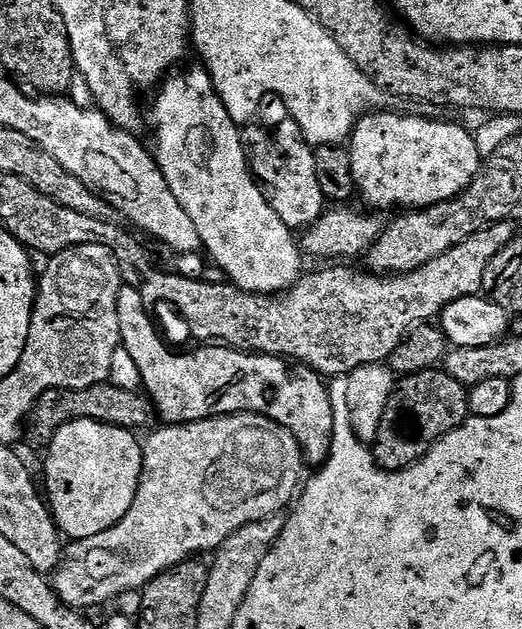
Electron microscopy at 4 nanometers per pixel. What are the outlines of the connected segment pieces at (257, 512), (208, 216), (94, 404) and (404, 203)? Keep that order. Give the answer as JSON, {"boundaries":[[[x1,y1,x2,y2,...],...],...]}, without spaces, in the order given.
{"boundaries":[[[235,412,229,416,211,416,208,420,198,420,189,424,160,426,160,429,148,441,146,439,143,441,142,447,144,473,140,476,140,485,134,494,134,502,130,506,130,510,126,510,126,518,122,518,122,522,110,526,110,530,102,530,102,534,94,534,94,538,69,543,63,553,60,566,54,573,54,587,57,596,72,608,89,610,88,608,94,607,95,604,104,604,107,600,114,599,116,595,117,599,125,592,143,589,144,585,150,583,159,572,165,572,166,569,173,568,176,564,181,564,183,560,195,557,197,554,204,554,200,552,215,553,216,549,222,546,222,542,226,542,226,538,230,538,230,534,242,530,242,526,264,520,267,516,283,513,285,511,283,508,287,509,293,503,294,497,301,487,302,477,305,475,304,468,306,469,304,453,294,438,294,434,290,434,290,430,286,430,268,416,260,416,256,412]],[[203,67,176,75,169,75,155,93,156,101,152,104,152,124,156,127,154,155,170,190,198,226,203,251,208,251,213,262,228,275,225,277,242,290,279,294,295,288,306,272,301,245,297,237,296,240,292,237,295,236,293,229,278,218,263,187,253,176,241,129,230,118,226,106,222,106,222,98,218,98,212,79]],[[110,382,95,384,89,388,48,388,34,402,26,421,26,440,32,444,47,446,54,434,75,420,97,420,103,424,113,424,115,428,140,430,140,427,154,416,151,400,140,390,122,390]],[[372,110,361,116,350,137,354,182,357,193,364,195,365,205,376,210,419,210,453,200,471,186,482,167,482,157,475,135,463,123,451,124,448,120,427,120,424,116,403,116,400,112,388,111]]]}

